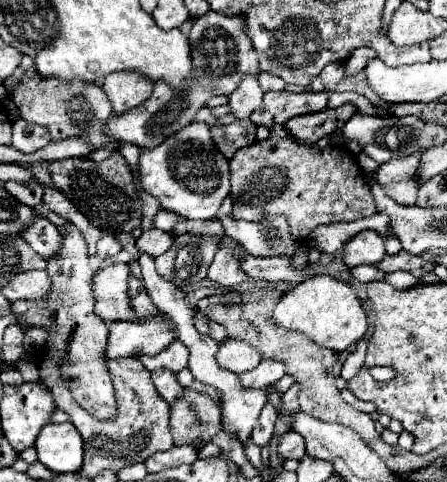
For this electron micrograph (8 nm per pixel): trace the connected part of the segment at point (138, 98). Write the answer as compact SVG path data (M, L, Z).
M131 72L109 74L103 80L101 88L111 100L115 114L125 114L133 110L135 106L143 104L153 92L153 86L151 82L147 82L147 78L139 78L139 74L131 74Z

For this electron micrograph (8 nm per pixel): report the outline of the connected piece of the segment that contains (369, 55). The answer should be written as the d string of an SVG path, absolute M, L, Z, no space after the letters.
M369 48L357 49L345 62L344 71L347 75L357 74L361 72L367 63L377 56L376 52L369 50Z

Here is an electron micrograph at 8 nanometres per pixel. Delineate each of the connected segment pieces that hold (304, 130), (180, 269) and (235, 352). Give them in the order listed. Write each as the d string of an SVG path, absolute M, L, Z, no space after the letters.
M343 104L339 108L325 108L319 114L303 114L289 118L283 128L297 140L305 144L315 144L319 138L333 134L335 130L343 128L345 122L355 114L353 104Z
M181 234L165 254L155 258L157 274L179 288L201 282L207 278L207 268L217 252L215 246L219 246L219 238Z
M227 338L225 342L221 342L219 352L217 352L217 364L225 370L231 370L235 374L253 370L261 360L259 360L259 352L249 346L243 340L231 340Z

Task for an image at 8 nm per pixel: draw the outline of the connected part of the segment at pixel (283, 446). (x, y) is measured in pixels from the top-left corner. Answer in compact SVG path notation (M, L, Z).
M287 432L283 436L283 442L279 444L279 454L283 454L285 458L303 460L303 456L305 456L305 440L303 440L303 436L295 434L295 432Z

